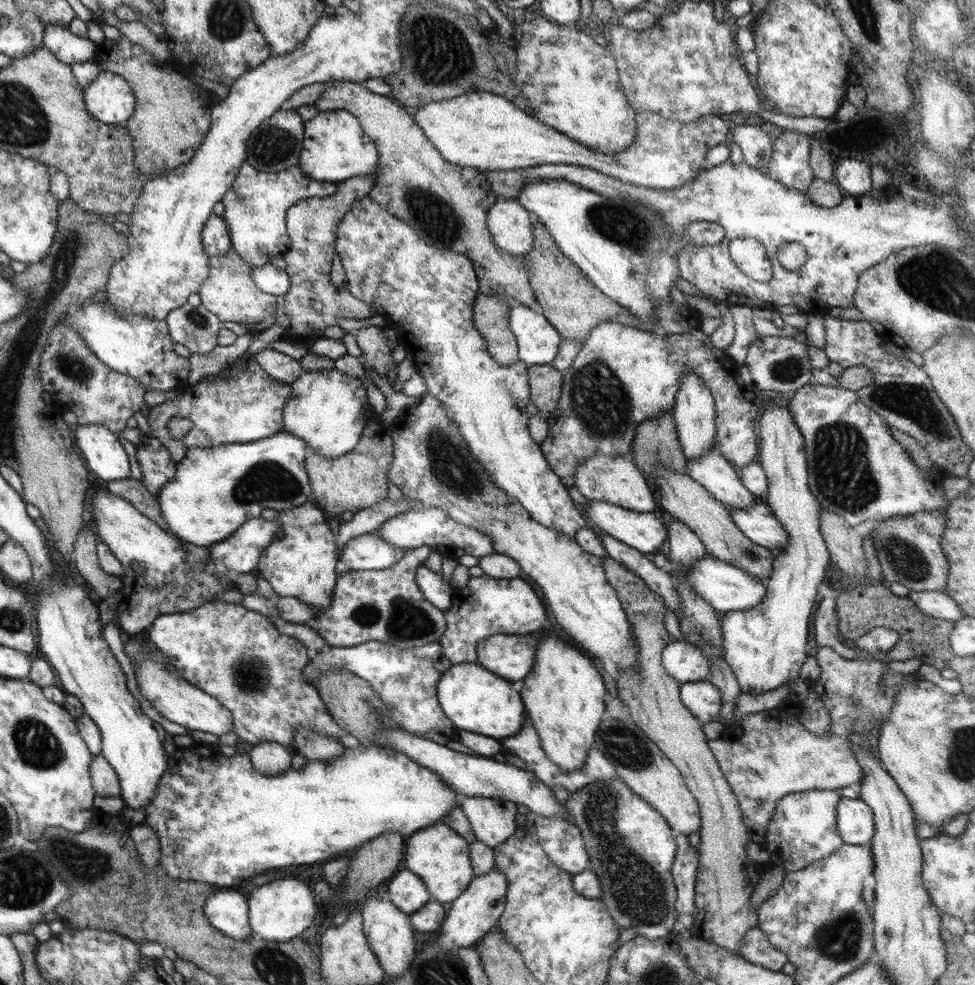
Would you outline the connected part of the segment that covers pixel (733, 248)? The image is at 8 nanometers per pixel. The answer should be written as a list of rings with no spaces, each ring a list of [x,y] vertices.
[[[752,238],[731,240],[729,253],[746,276],[758,282],[768,282],[773,277],[768,252],[758,241]]]

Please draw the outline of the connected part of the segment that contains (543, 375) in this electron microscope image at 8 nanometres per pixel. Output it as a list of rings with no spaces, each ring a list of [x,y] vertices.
[[[548,364],[527,369],[531,406],[538,407],[546,415],[556,410],[562,396],[563,373]]]

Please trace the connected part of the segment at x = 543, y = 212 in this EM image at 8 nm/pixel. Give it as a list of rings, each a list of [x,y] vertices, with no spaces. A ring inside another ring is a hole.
[[[532,179],[526,183],[518,193],[517,201],[532,214],[536,214],[553,236],[557,247],[576,264],[578,268],[613,301],[625,306],[633,315],[636,315],[644,324],[650,325],[651,334],[656,336],[670,336],[666,331],[658,331],[658,319],[653,316],[655,306],[670,297],[669,288],[679,279],[678,267],[675,265],[675,254],[684,245],[715,245],[725,235],[724,227],[713,222],[692,222],[685,225],[683,236],[669,240],[667,238],[667,224],[661,214],[644,207],[639,202],[624,200],[623,198],[606,198],[590,189],[568,182],[564,179]]]

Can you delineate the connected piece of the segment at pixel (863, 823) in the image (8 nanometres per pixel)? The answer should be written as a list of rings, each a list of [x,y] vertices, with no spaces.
[[[842,796],[836,805],[836,819],[843,844],[862,846],[871,842],[875,832],[873,811],[862,800]]]

